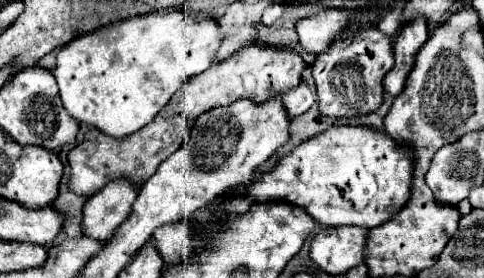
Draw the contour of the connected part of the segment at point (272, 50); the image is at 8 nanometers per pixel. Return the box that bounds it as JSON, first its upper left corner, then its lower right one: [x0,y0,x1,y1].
[68,41,302,197]

